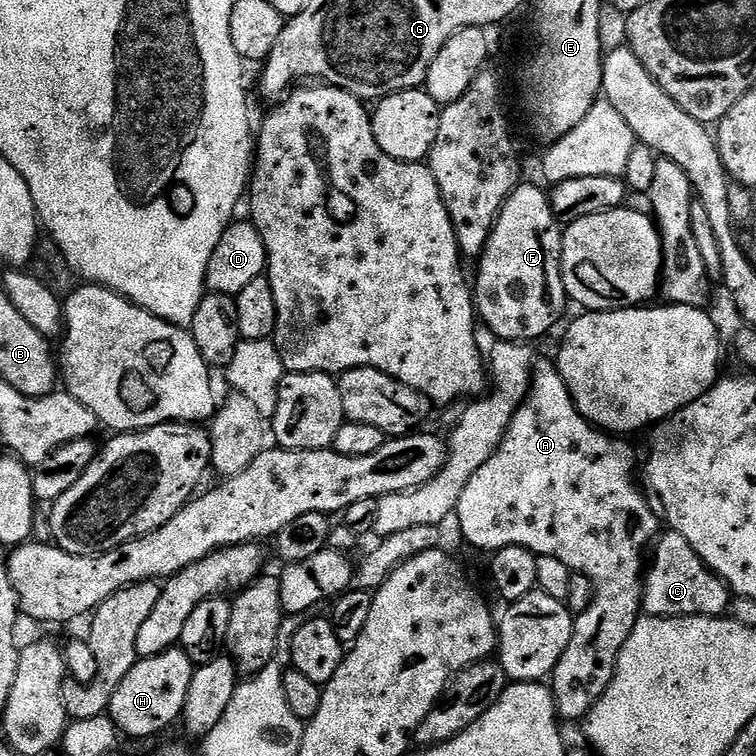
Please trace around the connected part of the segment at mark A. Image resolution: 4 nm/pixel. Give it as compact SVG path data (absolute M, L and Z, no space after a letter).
M537 359L532 369L528 397L514 414L504 441L497 446L495 454L486 466L478 470L478 474L474 474L474 478L470 478L470 482L466 482L466 490L462 490L462 498L454 513L455 519L460 519L460 532L465 542L481 548L485 554L506 546L522 546L537 556L558 558L558 562L566 562L572 573L580 572L590 578L592 604L586 606L582 615L575 617L570 646L566 646L550 677L556 714L564 722L583 721L598 698L606 694L616 673L618 654L622 646L626 646L626 638L630 638L642 615L642 573L646 568L644 547L655 541L662 528L657 509L648 505L649 497L642 491L638 480L636 485L632 477L638 472L638 456L636 460L635 450L624 440L627 439L617 438L589 422L576 409L568 387L560 377L560 369L551 359Z

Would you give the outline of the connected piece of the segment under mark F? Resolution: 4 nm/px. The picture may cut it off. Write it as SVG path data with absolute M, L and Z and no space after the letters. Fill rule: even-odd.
M517 184L500 208L484 252L478 258L477 264L480 265L476 268L476 284L474 280L474 307L483 327L485 324L496 335L497 341L533 342L539 336L546 335L559 322L564 307L570 304L560 273L560 252L563 248L562 224L552 213L549 193L543 192L536 184Z

